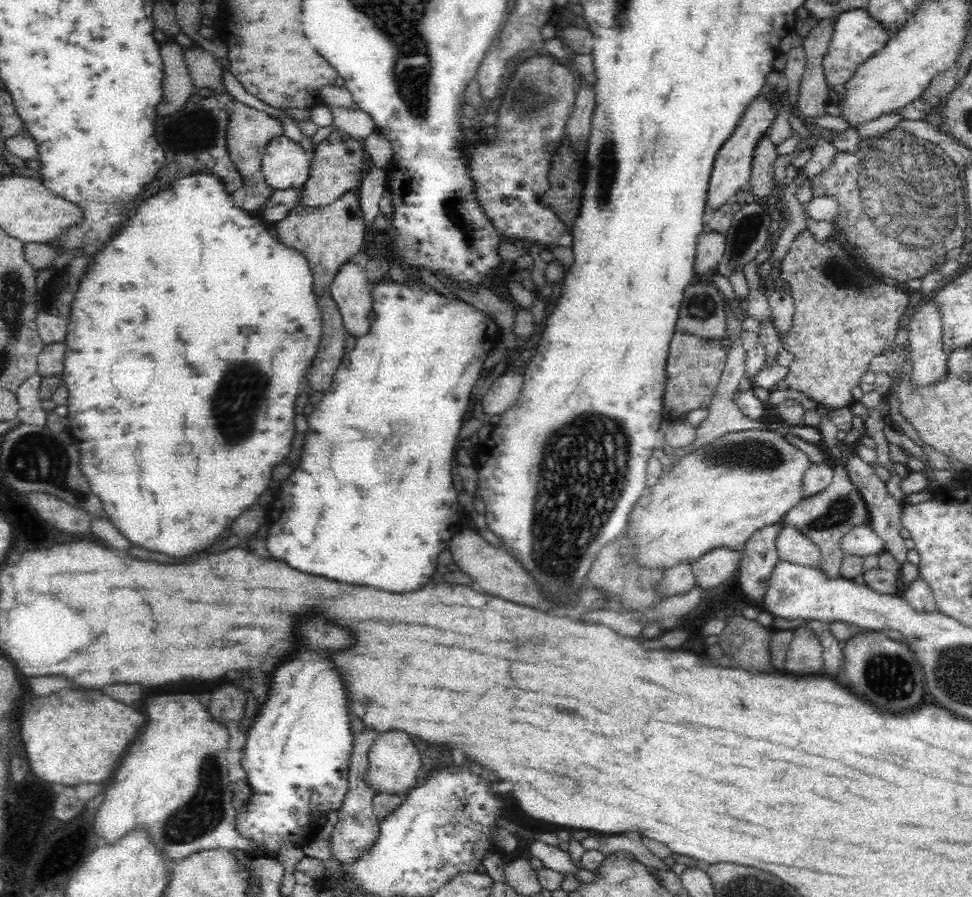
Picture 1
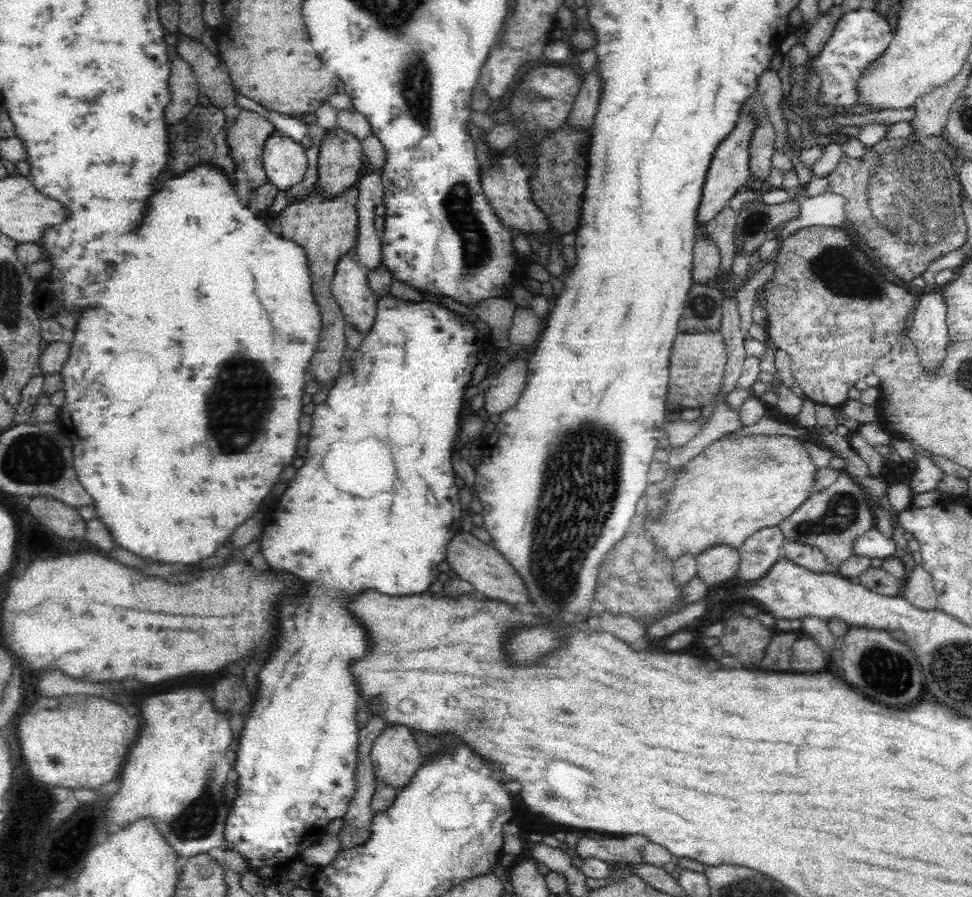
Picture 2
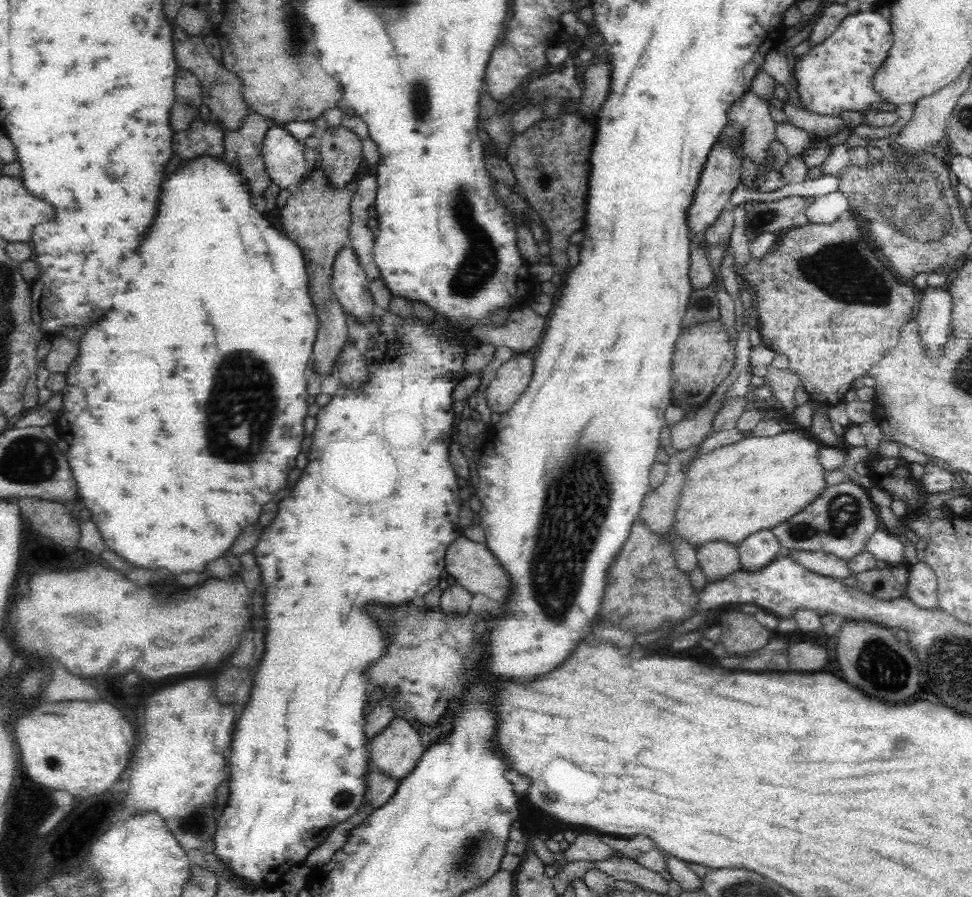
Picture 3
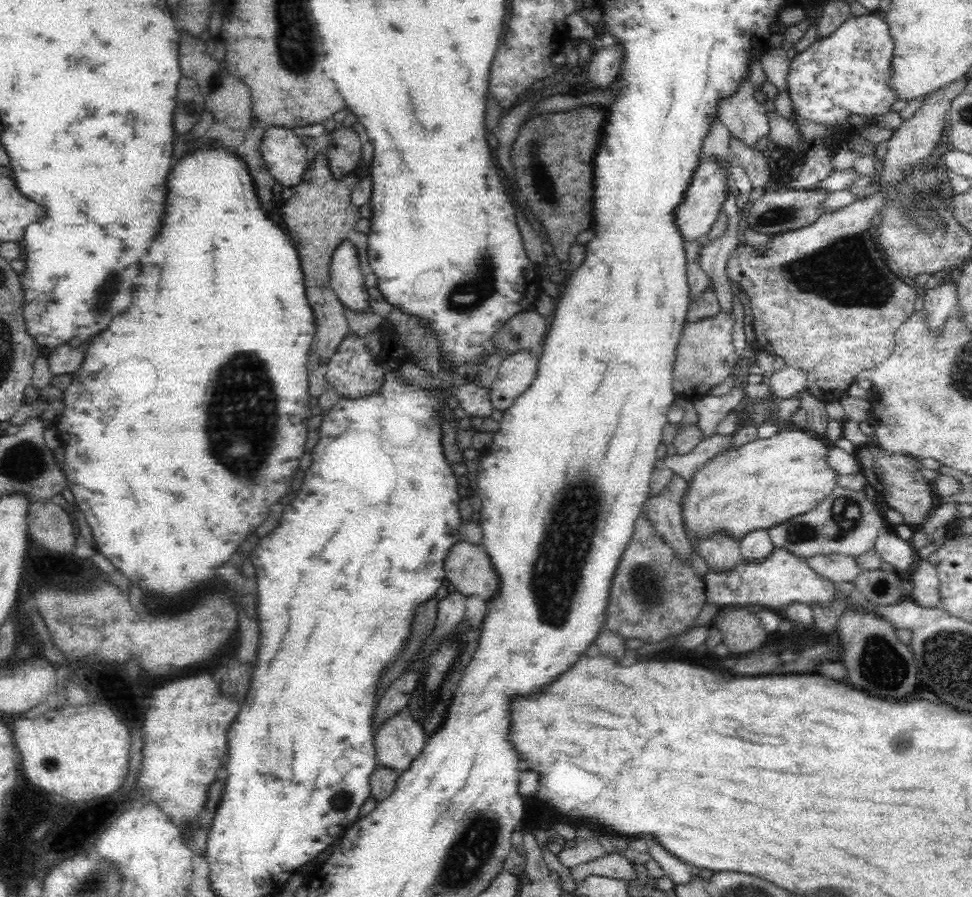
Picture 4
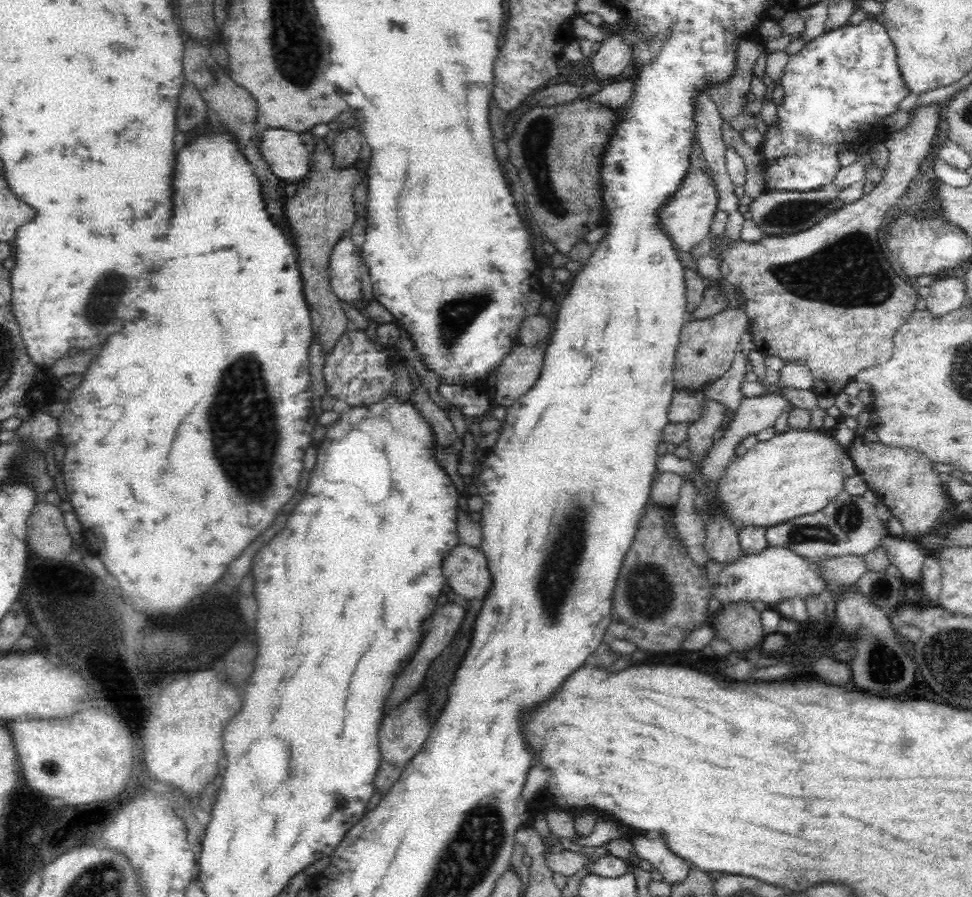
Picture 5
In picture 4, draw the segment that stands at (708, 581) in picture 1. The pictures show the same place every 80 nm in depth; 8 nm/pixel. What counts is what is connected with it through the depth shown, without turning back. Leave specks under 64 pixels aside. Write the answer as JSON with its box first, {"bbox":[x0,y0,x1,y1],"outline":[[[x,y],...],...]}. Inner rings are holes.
{"bbox":[697,533,743,570],"outline":[[[714,533],[698,542],[697,551],[712,570],[730,570],[743,561],[739,539],[731,534]]]}

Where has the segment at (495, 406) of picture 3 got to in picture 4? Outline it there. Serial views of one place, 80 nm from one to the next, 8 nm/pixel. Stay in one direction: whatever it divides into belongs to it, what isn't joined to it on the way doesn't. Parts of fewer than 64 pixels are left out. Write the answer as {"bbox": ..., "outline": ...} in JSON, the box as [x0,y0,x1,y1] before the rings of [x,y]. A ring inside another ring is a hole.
{"bbox":[490,349,539,411],"outline":[[[529,349],[509,353],[500,364],[496,382],[492,384],[490,398],[496,410],[506,411],[536,378],[539,358],[532,358]]]}

